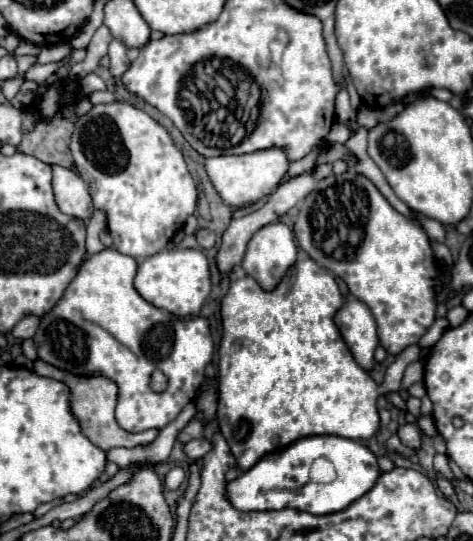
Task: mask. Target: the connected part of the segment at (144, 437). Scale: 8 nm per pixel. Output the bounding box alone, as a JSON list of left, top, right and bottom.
[34,359,158,449]

